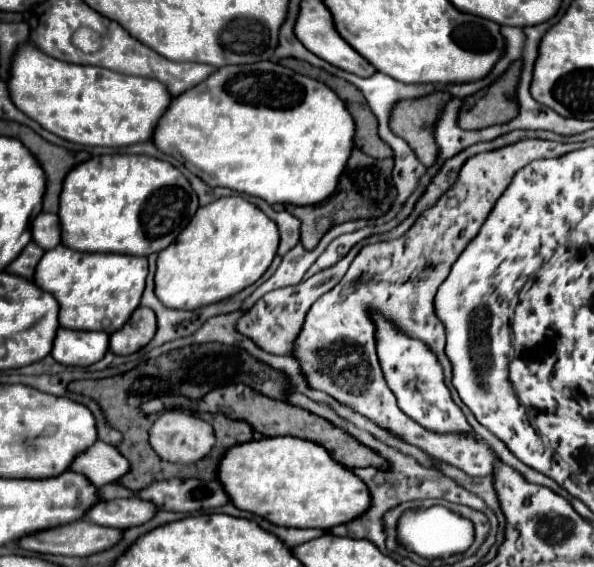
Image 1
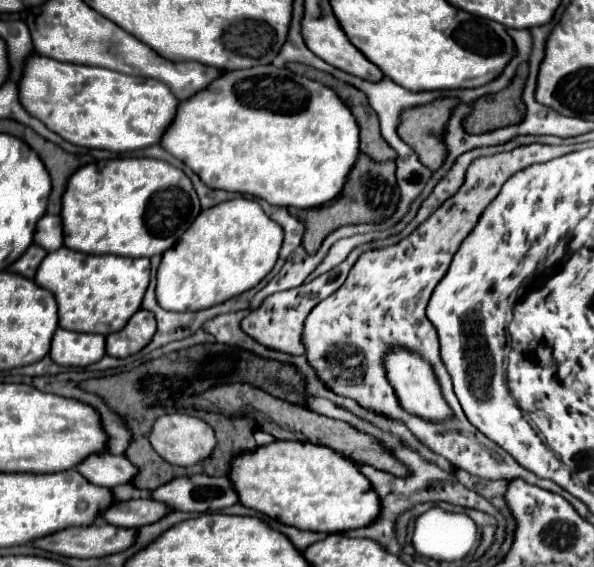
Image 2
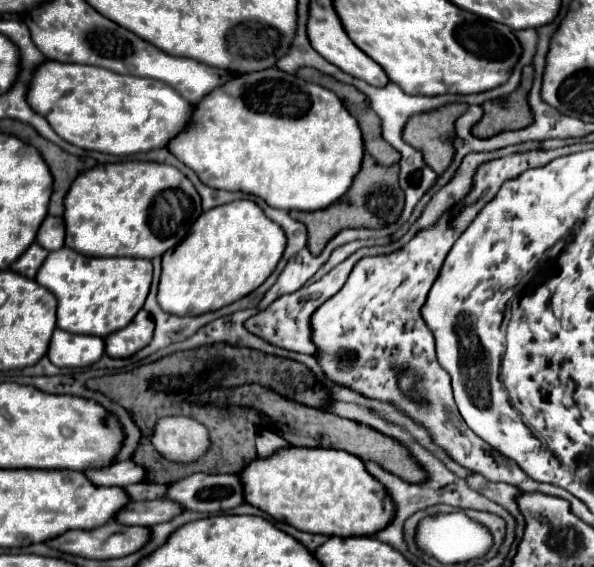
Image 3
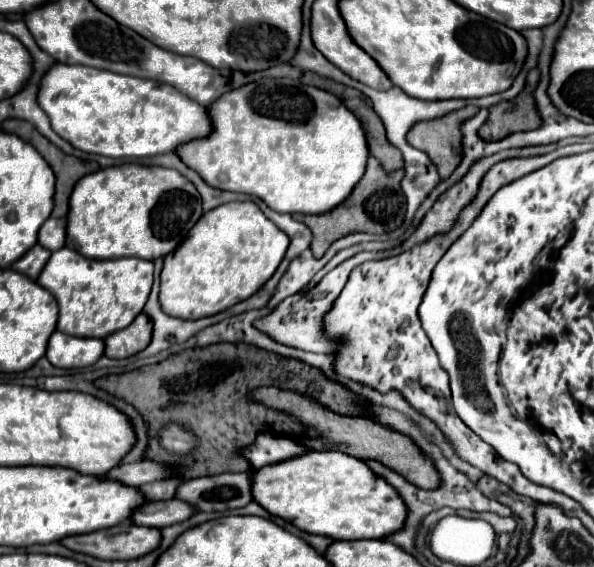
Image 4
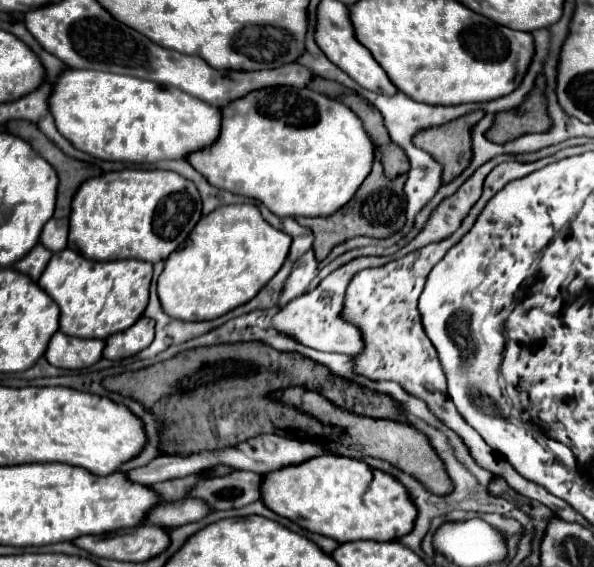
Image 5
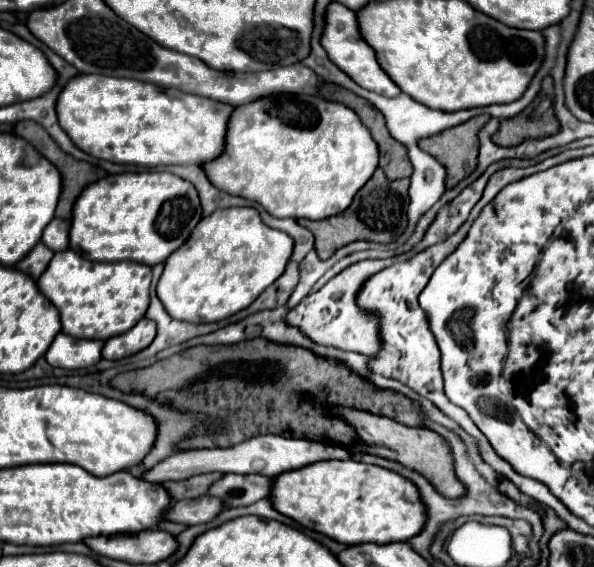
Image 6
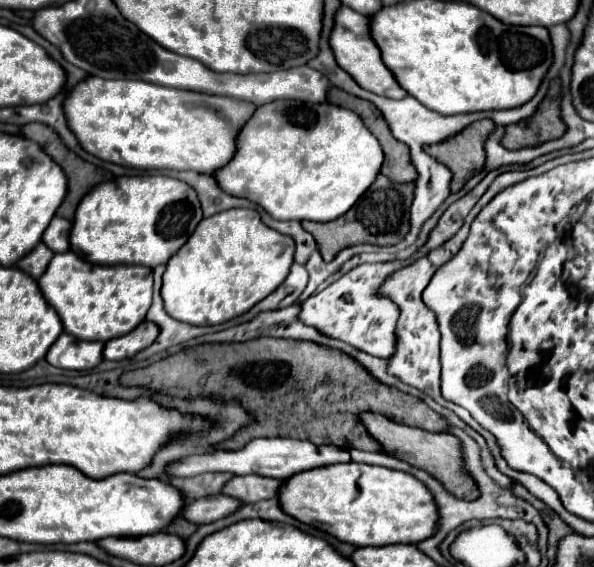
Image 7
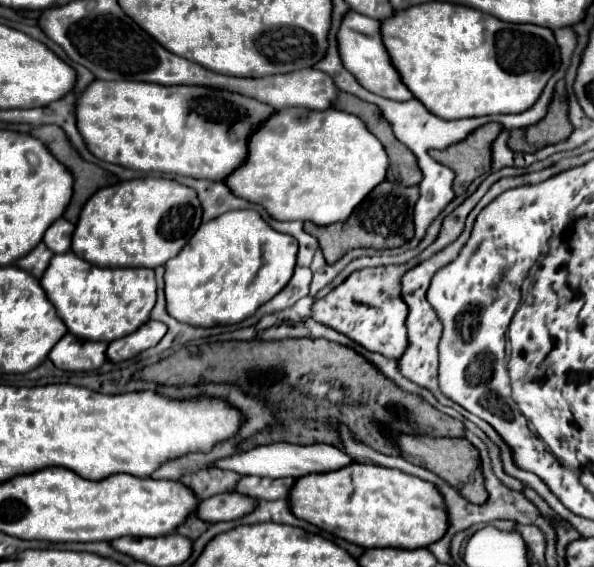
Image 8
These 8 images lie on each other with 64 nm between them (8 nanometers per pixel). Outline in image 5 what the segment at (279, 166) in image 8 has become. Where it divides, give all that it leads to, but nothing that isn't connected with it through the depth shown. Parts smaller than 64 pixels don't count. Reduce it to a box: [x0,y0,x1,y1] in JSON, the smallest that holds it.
[188,88,374,218]

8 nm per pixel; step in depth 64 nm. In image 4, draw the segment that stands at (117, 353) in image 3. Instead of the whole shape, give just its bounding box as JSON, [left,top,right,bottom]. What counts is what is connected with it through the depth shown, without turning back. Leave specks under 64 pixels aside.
[106,314,152,358]

